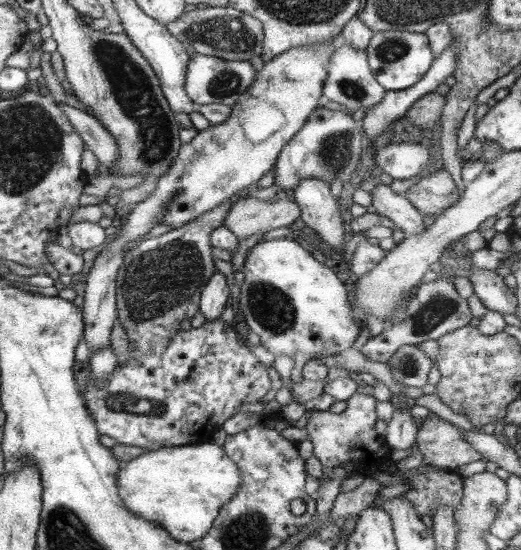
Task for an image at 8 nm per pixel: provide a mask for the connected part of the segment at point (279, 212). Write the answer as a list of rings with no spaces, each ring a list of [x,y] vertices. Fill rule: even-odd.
[[[241,196],[233,200],[221,224],[229,227],[239,240],[243,240],[252,234],[289,226],[298,218],[300,208],[293,198],[265,202],[251,196]]]

